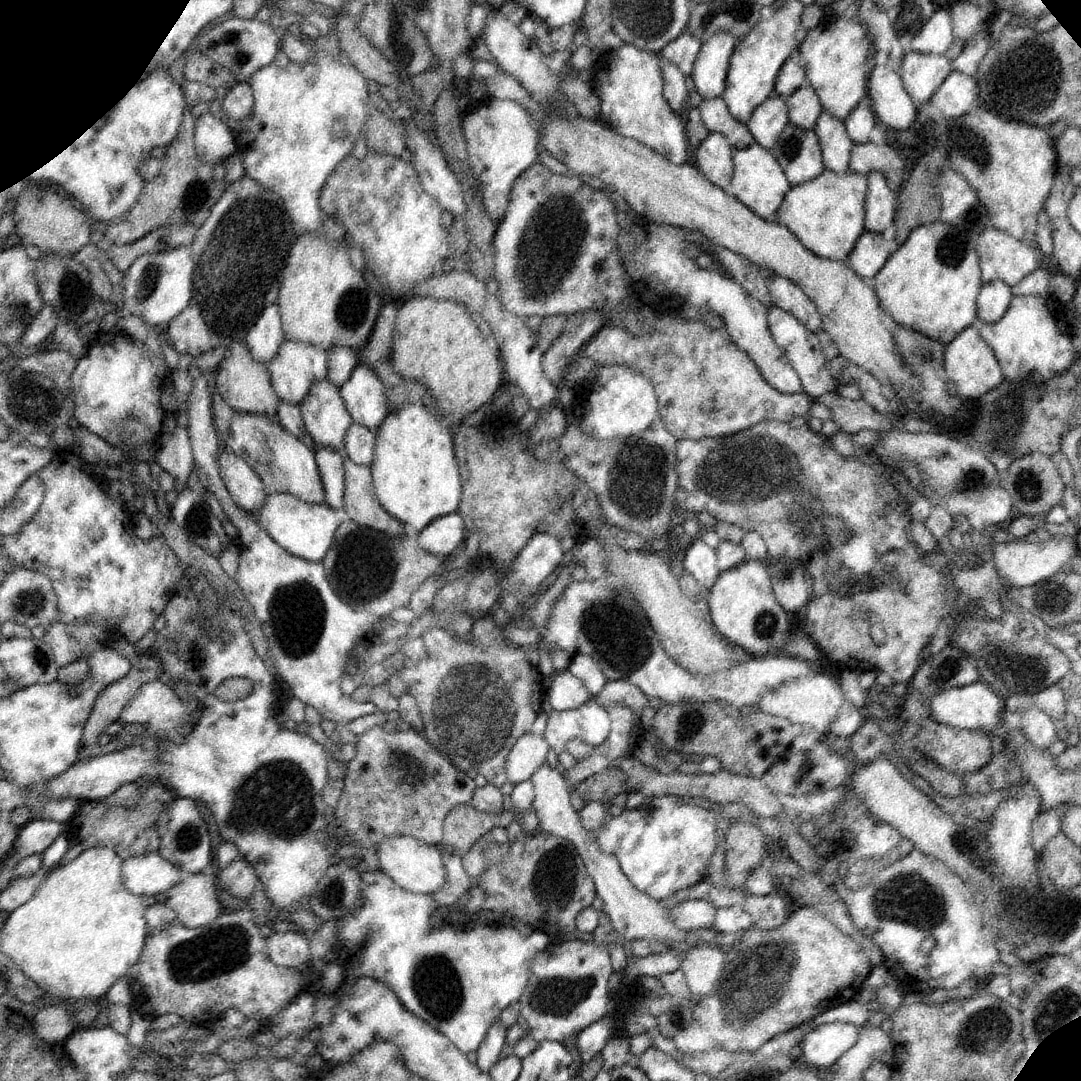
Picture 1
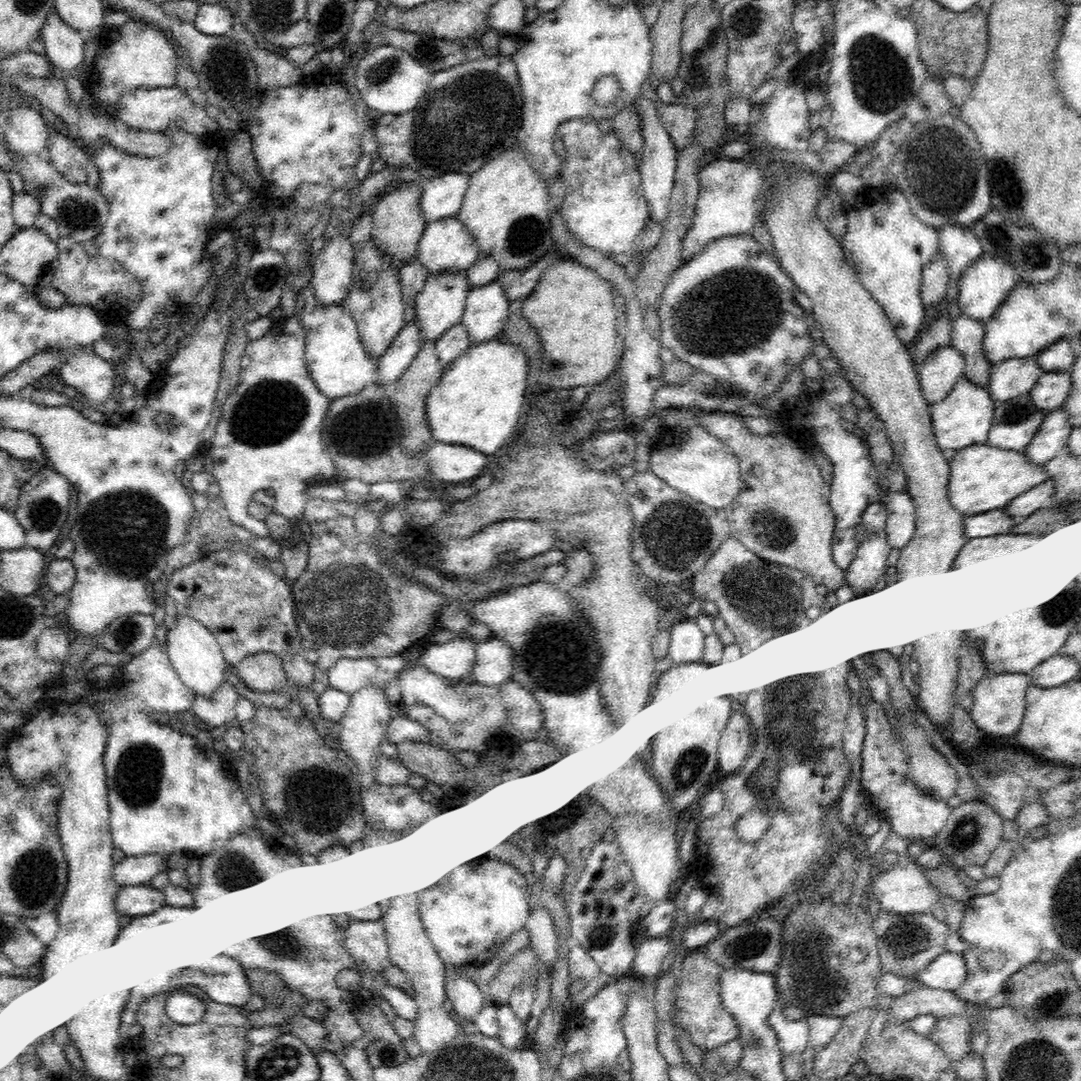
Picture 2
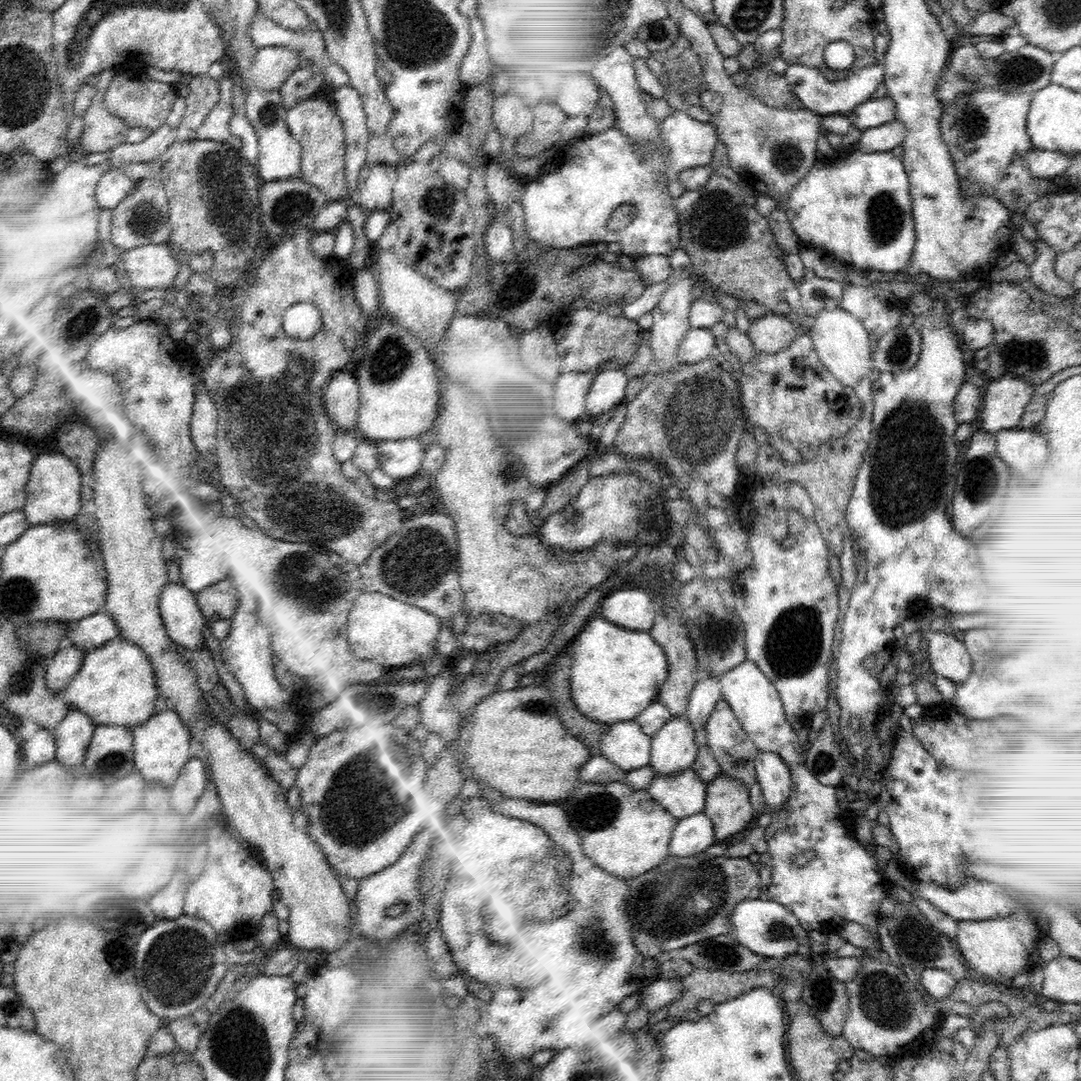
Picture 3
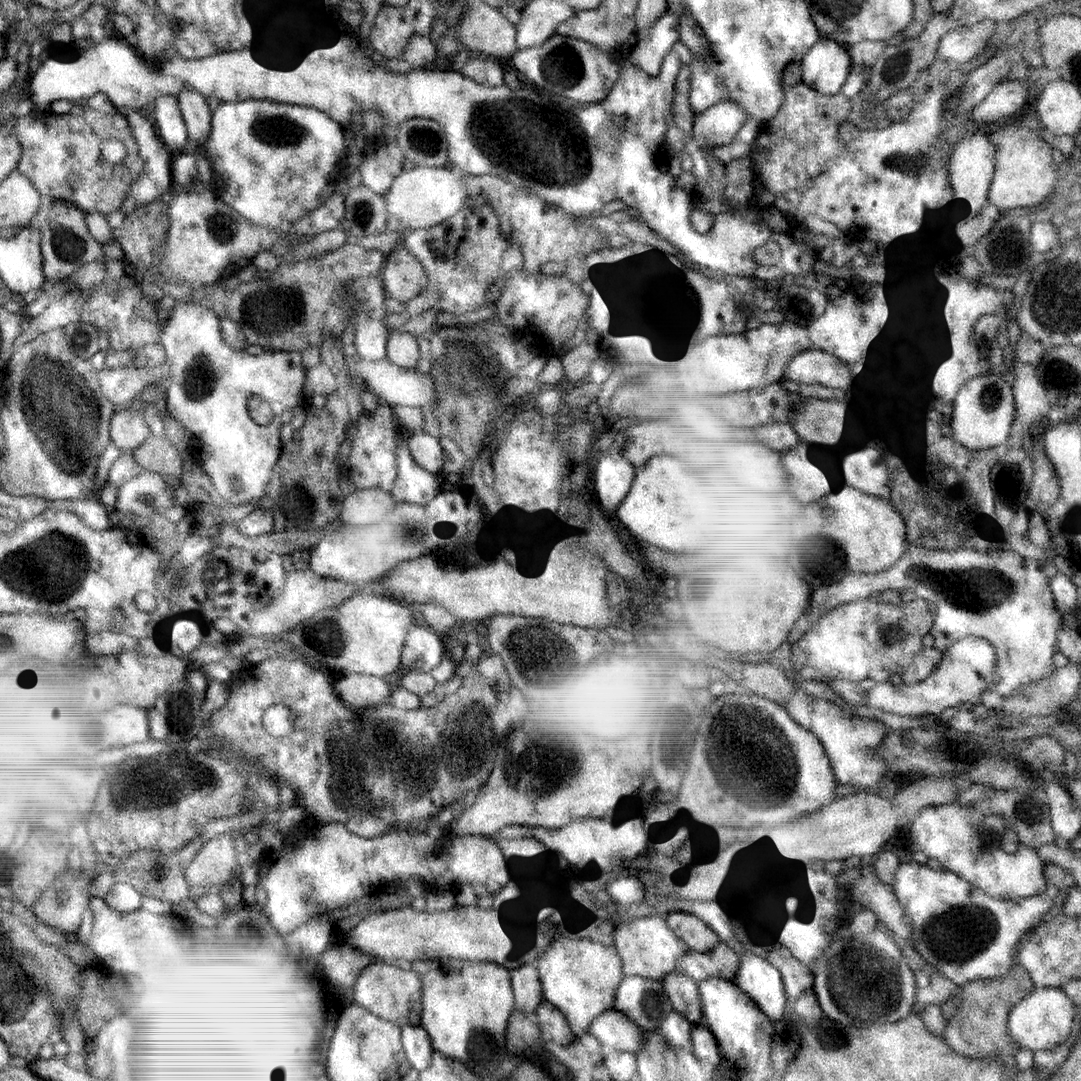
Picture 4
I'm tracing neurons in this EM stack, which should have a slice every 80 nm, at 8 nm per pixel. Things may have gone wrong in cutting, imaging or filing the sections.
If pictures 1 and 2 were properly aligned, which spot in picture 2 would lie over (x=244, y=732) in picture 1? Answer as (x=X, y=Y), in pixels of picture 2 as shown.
(x=146, y=463)

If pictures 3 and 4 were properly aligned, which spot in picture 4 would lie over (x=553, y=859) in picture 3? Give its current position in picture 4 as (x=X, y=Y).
(x=871, y=604)

